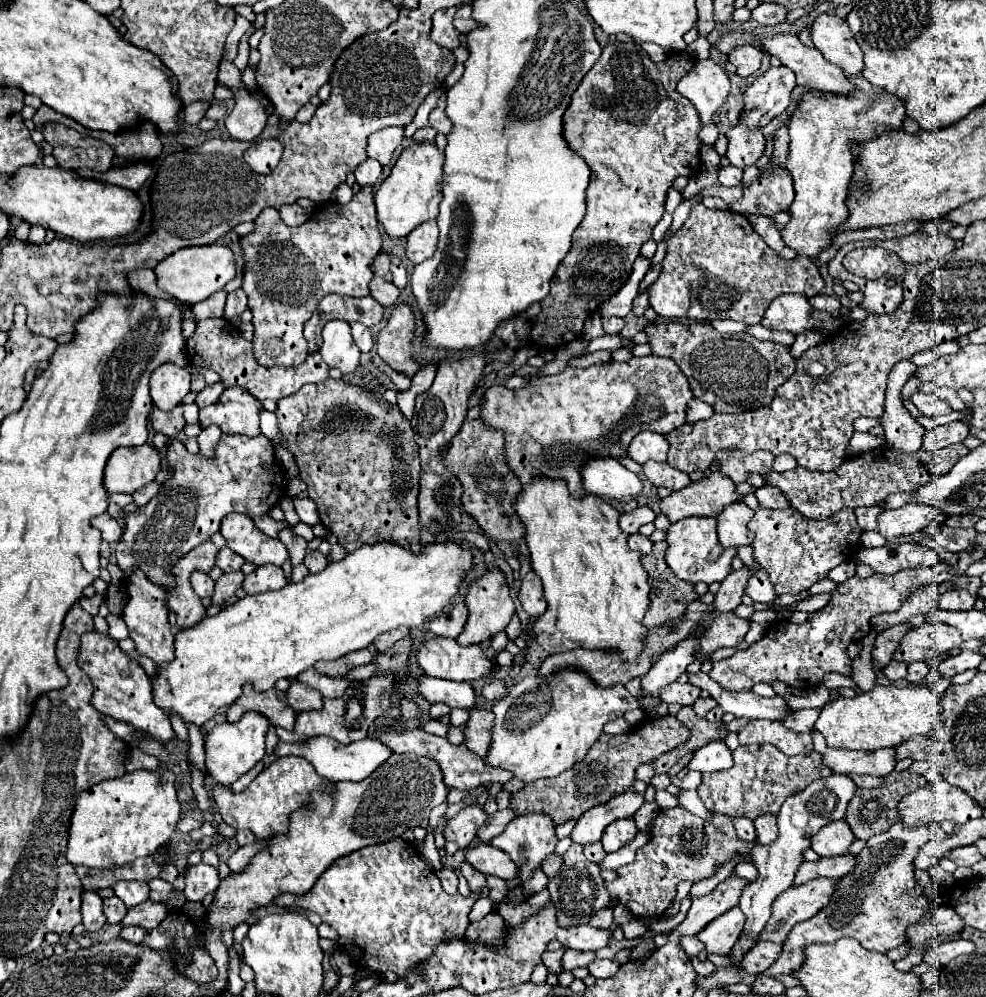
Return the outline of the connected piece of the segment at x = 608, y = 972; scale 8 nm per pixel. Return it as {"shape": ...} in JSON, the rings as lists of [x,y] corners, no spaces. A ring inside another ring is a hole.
{"shape":[[[595,960],[595,962],[589,964],[587,968],[589,968],[589,972],[591,972],[595,978],[609,978],[609,976],[615,976],[615,974],[617,974],[619,964],[613,962],[613,960]]]}

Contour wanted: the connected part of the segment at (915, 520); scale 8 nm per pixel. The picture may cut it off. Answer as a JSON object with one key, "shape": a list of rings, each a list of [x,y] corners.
{"shape":[[[905,504],[905,508],[899,510],[883,510],[877,520],[877,532],[889,540],[903,534],[915,534],[931,522],[943,524],[945,520],[947,516],[941,516],[941,512],[929,508],[927,504]]]}

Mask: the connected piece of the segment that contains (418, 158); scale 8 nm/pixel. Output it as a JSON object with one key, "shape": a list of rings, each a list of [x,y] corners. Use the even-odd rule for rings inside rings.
{"shape":[[[413,144],[403,150],[391,174],[383,180],[383,184],[375,192],[377,220],[389,238],[393,240],[405,238],[413,228],[437,216],[437,208],[441,204],[443,162],[445,162],[443,152],[439,152],[437,146],[433,144]]]}

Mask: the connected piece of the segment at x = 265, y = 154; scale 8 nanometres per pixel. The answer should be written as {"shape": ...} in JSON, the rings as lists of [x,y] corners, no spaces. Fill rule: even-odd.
{"shape":[[[263,140],[259,144],[253,144],[247,152],[245,152],[245,162],[259,174],[269,174],[279,158],[281,158],[283,146],[277,140]]]}

